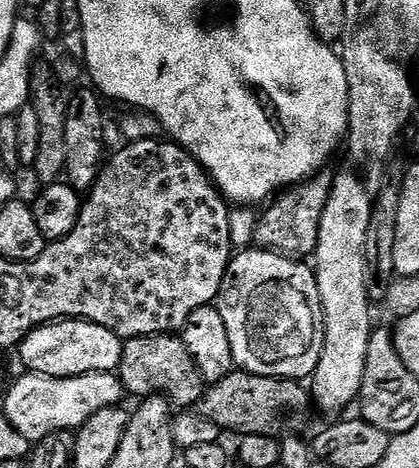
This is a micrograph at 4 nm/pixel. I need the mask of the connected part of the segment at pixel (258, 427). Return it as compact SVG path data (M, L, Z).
M233 370L221 381L210 384L197 404L197 414L213 421L224 432L236 431L236 436L274 435L302 432L313 412L313 400L308 388L294 379L278 379Z

